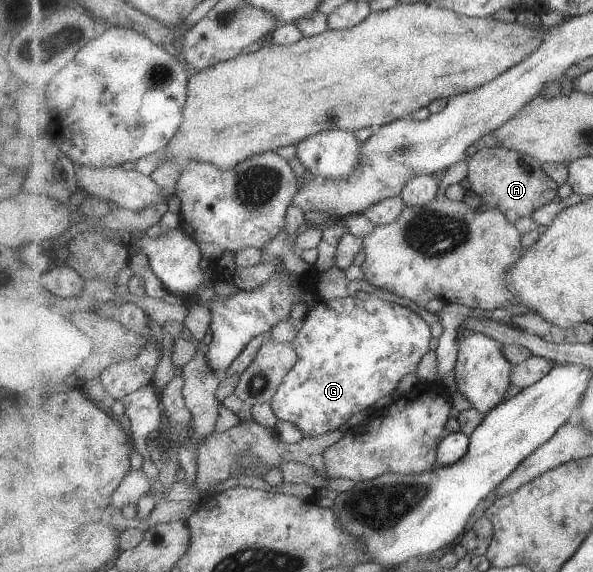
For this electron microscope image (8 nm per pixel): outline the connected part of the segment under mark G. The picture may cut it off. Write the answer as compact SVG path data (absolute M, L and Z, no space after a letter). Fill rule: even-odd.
M355 296L320 299L311 311L307 311L303 322L297 338L292 342L298 349L298 363L289 371L270 404L278 420L293 423L304 431L306 437L318 437L339 429L355 413L395 392L402 380L416 371L419 361L430 351L433 337L431 325L421 315L373 296L367 301Z

